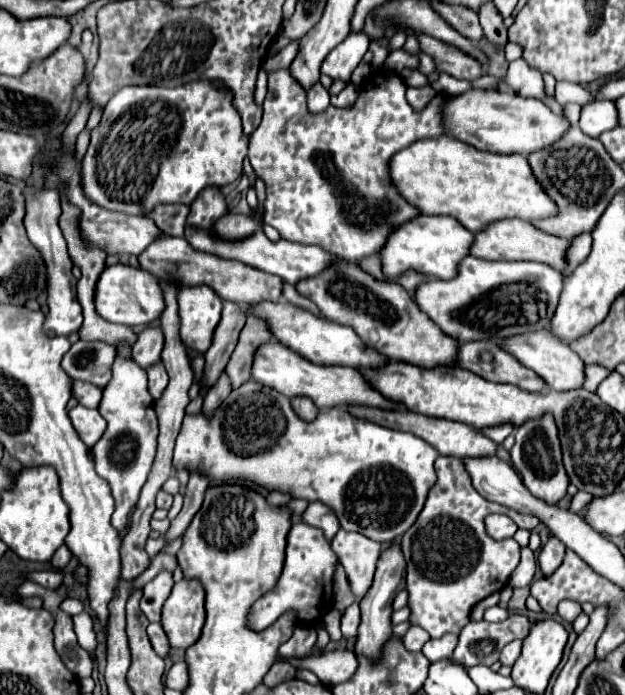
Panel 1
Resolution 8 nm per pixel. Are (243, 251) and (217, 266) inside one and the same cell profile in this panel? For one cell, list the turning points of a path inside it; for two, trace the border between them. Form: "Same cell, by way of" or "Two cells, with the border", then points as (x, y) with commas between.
Two cells, with the border (187, 241), (194, 248), (202, 252), (209, 252), (222, 256), (222, 258), (239, 260), (248, 266), (262, 270), (262, 272), (275, 275)

